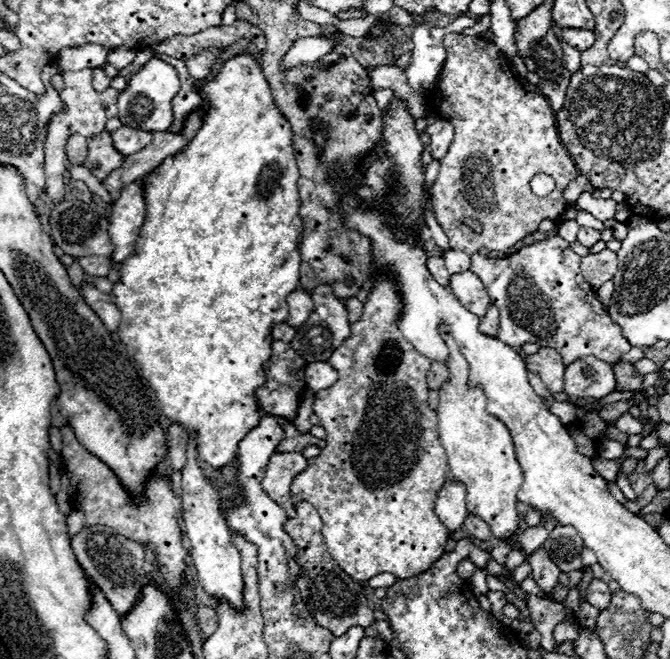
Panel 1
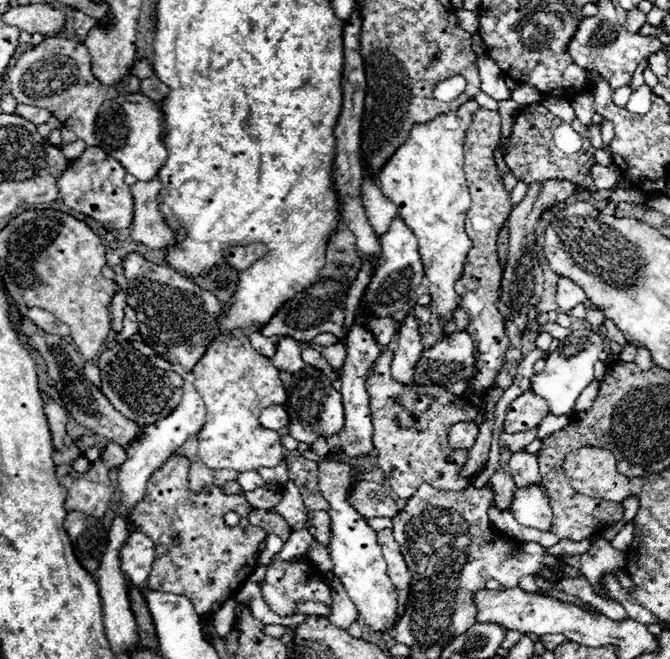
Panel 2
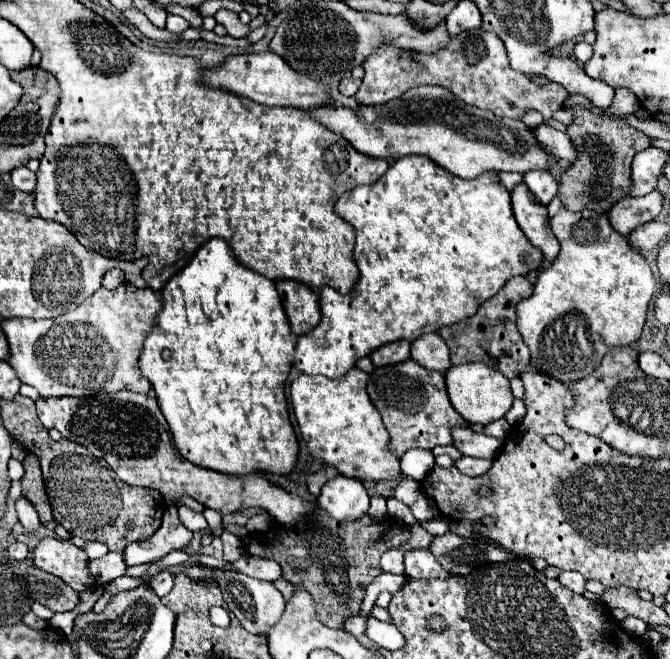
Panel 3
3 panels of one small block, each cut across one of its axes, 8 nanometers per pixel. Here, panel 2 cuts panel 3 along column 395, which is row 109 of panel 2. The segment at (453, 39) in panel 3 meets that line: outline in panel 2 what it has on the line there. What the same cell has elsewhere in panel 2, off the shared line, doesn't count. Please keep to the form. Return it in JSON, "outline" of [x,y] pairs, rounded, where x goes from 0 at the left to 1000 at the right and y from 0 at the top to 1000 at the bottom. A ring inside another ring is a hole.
{"outline":[[[87,55],[66,58],[57,70],[36,79],[24,100],[12,109],[12,118],[15,143],[24,149],[27,158],[69,164],[84,182],[104,194],[116,206],[116,212],[125,212],[131,222],[143,219],[140,185],[146,164],[155,152],[176,146],[173,134],[158,134],[140,118],[128,70]]]}

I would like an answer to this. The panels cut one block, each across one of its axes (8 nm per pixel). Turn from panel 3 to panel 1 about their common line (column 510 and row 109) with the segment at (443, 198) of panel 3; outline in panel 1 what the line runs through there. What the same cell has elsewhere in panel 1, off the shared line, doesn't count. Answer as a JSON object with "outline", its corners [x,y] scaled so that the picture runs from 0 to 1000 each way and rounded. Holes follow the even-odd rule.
{"outline":[[[352,85],[346,91],[340,91],[325,115],[313,124],[307,124],[304,131],[299,131],[299,143],[304,149],[304,161],[307,161],[307,179],[301,194],[293,200],[293,206],[284,212],[284,219],[269,228],[266,234],[248,240],[233,258],[227,258],[218,267],[218,334],[215,343],[209,349],[209,364],[203,364],[200,373],[200,388],[188,392],[182,398],[182,404],[176,407],[176,428],[167,434],[167,455],[173,461],[173,467],[182,476],[182,489],[176,498],[179,516],[188,525],[191,537],[203,546],[203,552],[209,555],[212,574],[224,583],[224,589],[230,592],[233,607],[242,613],[242,625],[248,634],[254,634],[257,640],[272,643],[284,659],[293,659],[296,668],[296,683],[293,683],[293,668],[284,665],[281,674],[281,701],[272,713],[272,783],[275,783],[275,795],[278,795],[278,813],[284,819],[284,844],[287,844],[287,856],[293,865],[293,877],[301,886],[304,898],[313,901],[319,910],[331,910],[337,907],[349,923],[364,923],[364,880],[361,880],[361,865],[358,865],[358,838],[355,832],[346,825],[346,810],[340,804],[337,786],[328,777],[328,753],[322,750],[322,744],[316,741],[316,734],[304,725],[301,713],[296,710],[293,692],[299,689],[299,695],[313,704],[319,713],[322,710],[337,710],[337,707],[349,707],[352,695],[355,695],[355,674],[358,668],[376,653],[382,649],[382,643],[388,640],[388,622],[385,622],[385,610],[382,610],[382,592],[388,586],[394,586],[397,571],[394,571],[394,549],[403,543],[406,537],[406,498],[415,489],[424,489],[430,483],[430,464],[427,464],[427,449],[433,443],[439,443],[445,437],[445,410],[448,410],[448,379],[445,379],[445,364],[448,364],[448,352],[454,349],[451,334],[445,328],[445,316],[448,316],[448,297],[445,297],[445,252],[442,252],[442,240],[439,240],[439,225],[436,225],[436,194],[430,188],[430,182],[415,170],[415,164],[409,161],[409,149],[406,149],[406,137],[388,106],[388,97],[373,88],[373,85]]]}

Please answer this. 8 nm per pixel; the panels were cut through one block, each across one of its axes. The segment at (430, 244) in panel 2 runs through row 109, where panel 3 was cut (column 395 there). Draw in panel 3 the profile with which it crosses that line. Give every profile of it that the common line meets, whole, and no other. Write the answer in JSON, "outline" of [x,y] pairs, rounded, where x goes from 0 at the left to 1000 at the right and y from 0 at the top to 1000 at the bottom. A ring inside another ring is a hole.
{"outline":[[[534,558],[504,577],[448,568],[433,586],[439,631],[463,692],[484,707],[496,707],[519,725],[588,728],[597,722],[597,701],[579,686],[579,656],[546,598],[546,577],[549,568]]]}

